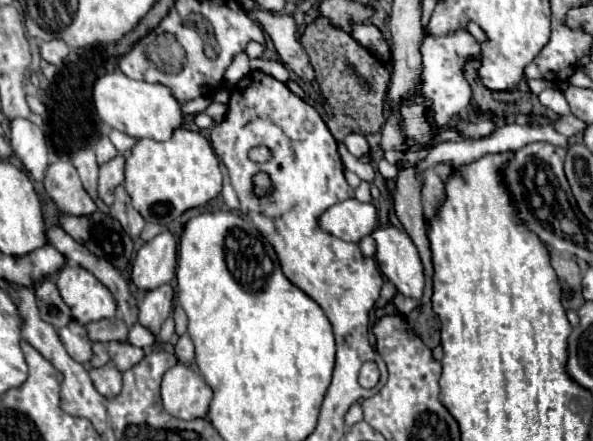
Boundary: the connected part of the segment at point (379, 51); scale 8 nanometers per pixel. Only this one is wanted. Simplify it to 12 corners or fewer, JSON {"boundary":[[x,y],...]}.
{"boundary":[[351,23],[351,37],[387,63],[381,29],[373,23]]}

